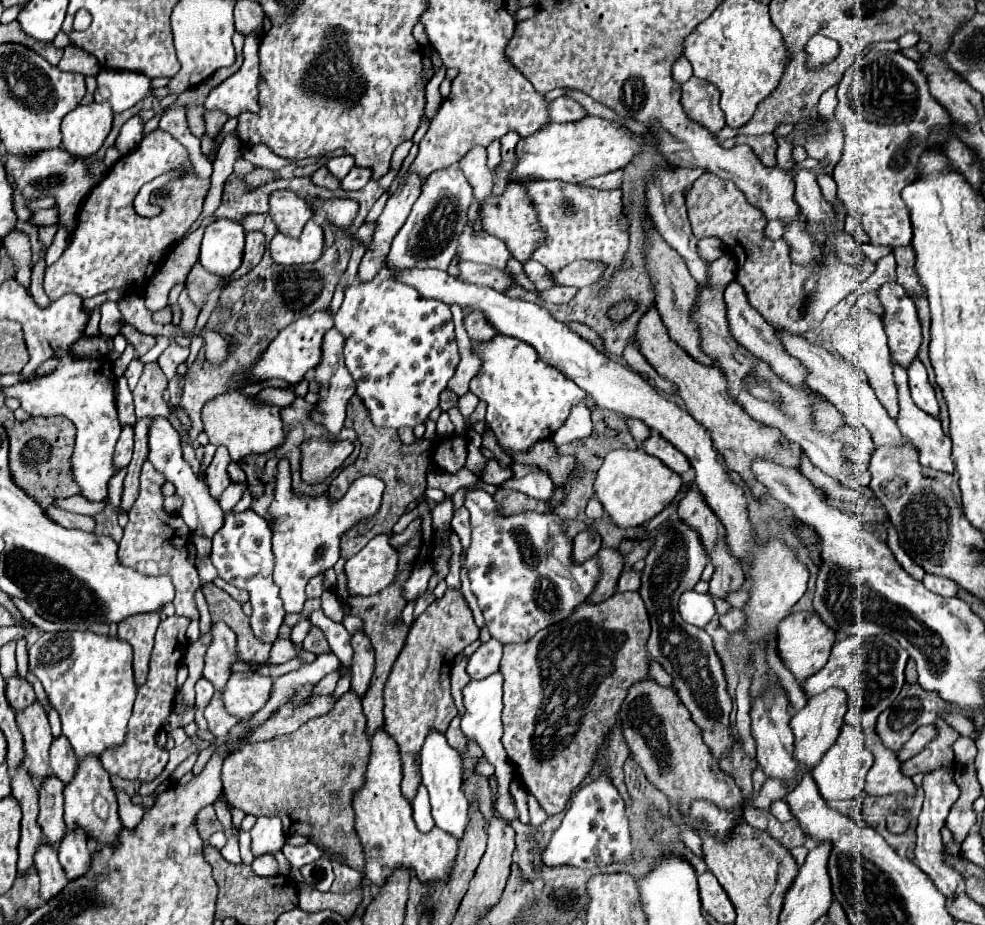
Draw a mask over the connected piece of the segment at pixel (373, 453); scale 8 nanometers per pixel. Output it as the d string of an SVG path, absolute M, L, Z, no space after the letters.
M356 394L352 396L352 400L348 404L346 426L356 430L356 434L362 442L362 450L360 450L360 456L356 458L356 462L342 468L342 472L332 480L332 484L328 488L328 496L332 500L344 496L348 492L348 486L356 478L360 478L360 474L372 474L372 476L380 478L386 486L384 488L384 502L380 504L380 510L376 512L376 518L368 520L368 522L360 522L360 526L354 526L344 536L344 542L340 544L342 556L350 558L358 550L362 550L362 546L370 538L374 538L376 534L392 536L392 526L406 512L408 504L424 494L424 490L426 490L426 470L428 470L428 464L430 464L430 442L428 440L418 440L414 444L402 444L402 442L398 442L396 430L380 430L380 428L372 426L372 420L368 418L368 410L364 410L364 402L360 402L360 396L356 396Z

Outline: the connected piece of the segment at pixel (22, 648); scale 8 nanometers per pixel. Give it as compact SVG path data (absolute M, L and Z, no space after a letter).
M21 638L20 640L18 640L16 644L15 654L18 673L22 678L25 679L28 673L28 653L25 638Z

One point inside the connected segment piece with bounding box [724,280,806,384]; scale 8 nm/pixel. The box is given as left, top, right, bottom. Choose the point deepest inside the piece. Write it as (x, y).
(749, 328)

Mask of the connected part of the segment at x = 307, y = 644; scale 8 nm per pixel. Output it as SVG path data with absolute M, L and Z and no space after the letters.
M312 628L312 630L310 630L310 634L308 634L306 640L302 642L302 646L304 646L304 650L308 650L308 652L312 652L312 654L326 654L326 652L330 650L328 640L324 638L324 634L320 634L318 628Z

